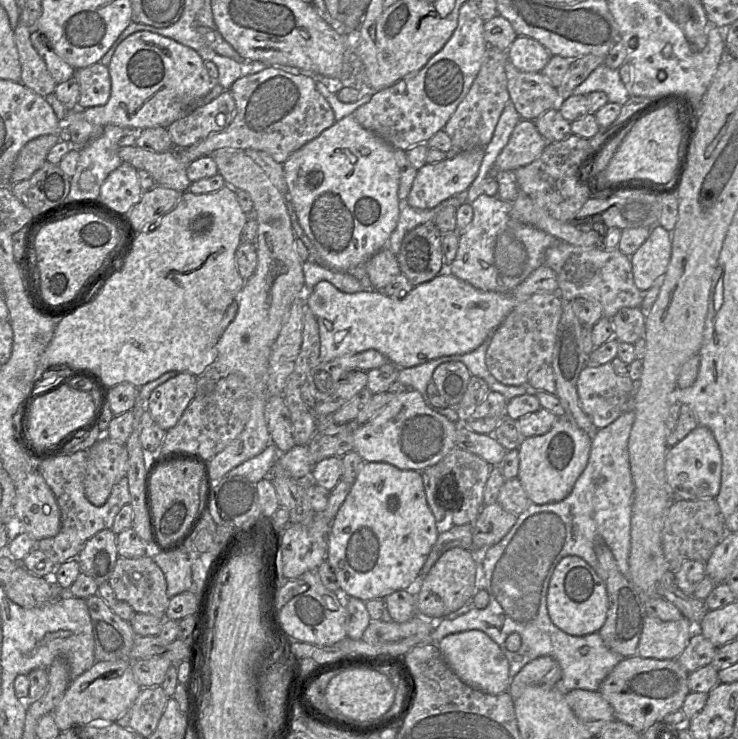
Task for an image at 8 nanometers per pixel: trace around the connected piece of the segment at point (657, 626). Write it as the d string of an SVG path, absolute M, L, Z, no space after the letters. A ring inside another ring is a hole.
M646 616L637 655L658 660L677 660L696 631L687 618L665 622Z

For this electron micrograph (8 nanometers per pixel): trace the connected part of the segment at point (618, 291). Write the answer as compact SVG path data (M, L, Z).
M559 240L546 250L544 265L556 273L561 300L586 298L597 301L604 317L610 319L622 308L640 308L646 295L634 283L631 258L618 248L607 251L598 246L575 246Z

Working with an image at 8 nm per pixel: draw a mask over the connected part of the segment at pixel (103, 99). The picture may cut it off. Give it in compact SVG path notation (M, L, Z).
M100 62L85 68L75 69L80 94L78 108L85 109L105 105L111 94L111 80L108 67Z

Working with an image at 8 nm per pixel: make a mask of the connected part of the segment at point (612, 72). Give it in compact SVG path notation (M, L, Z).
M604 63L598 66L571 94L588 95L594 91L605 92L609 102L622 106L632 96L620 78L619 69L611 69Z

